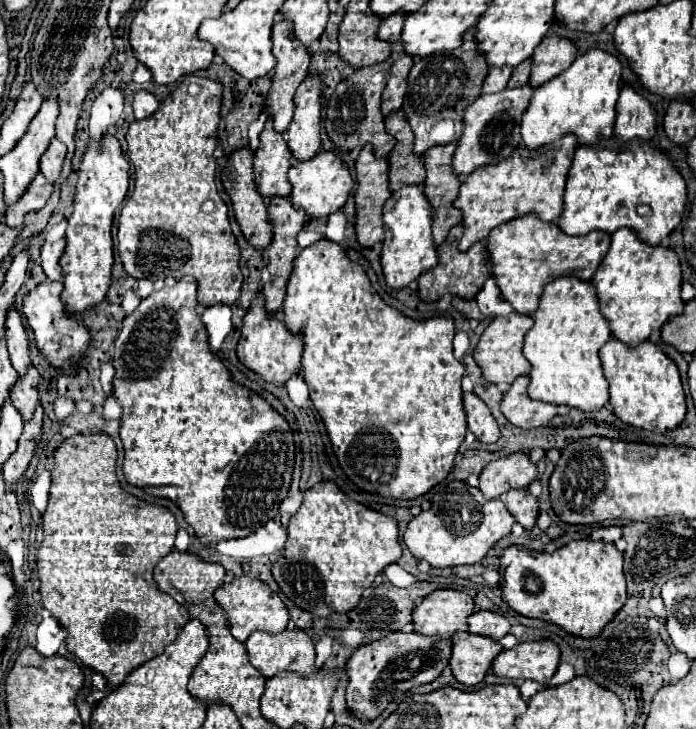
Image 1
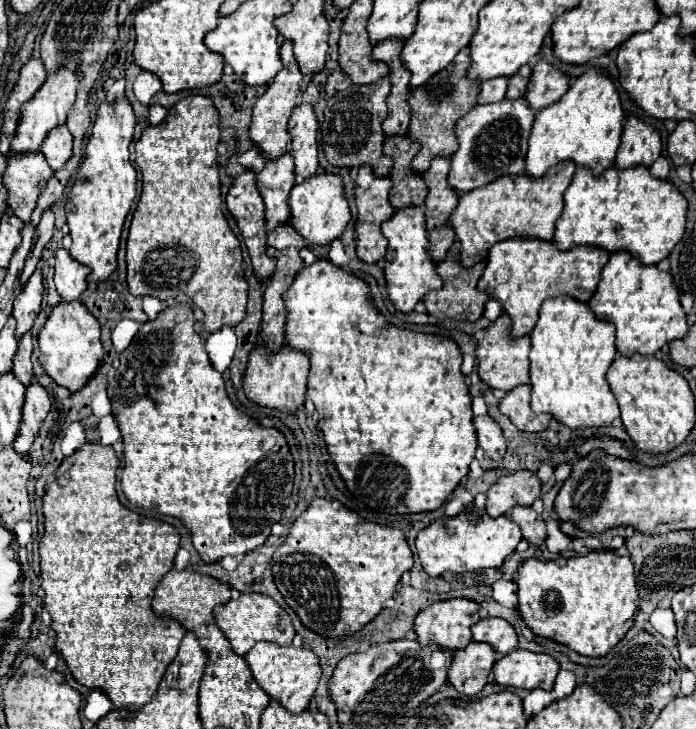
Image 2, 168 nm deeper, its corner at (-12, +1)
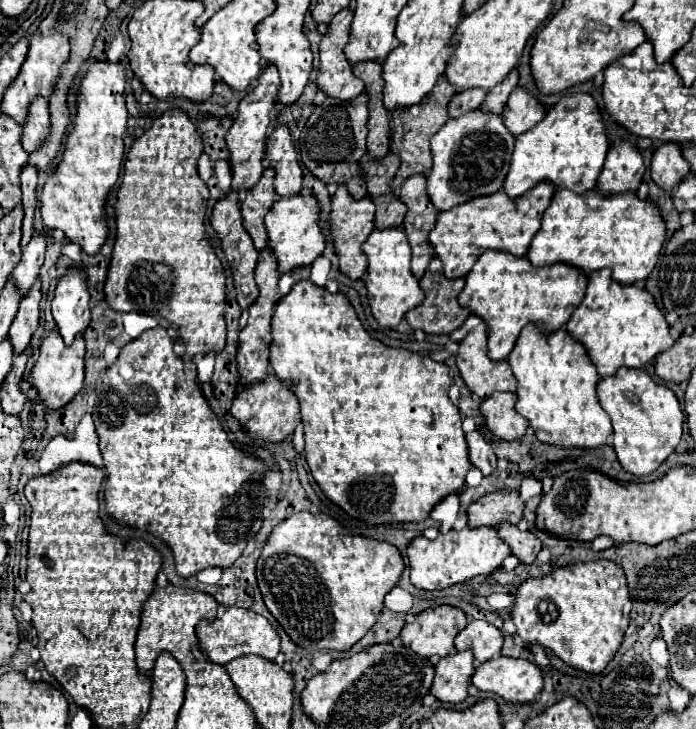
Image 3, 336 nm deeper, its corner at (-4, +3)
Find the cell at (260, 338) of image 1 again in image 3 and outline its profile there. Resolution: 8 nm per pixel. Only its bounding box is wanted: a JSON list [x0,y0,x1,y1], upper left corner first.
[230,375,300,443]

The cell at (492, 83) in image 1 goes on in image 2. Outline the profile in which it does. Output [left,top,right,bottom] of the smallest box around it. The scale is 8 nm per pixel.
[478,77,508,103]

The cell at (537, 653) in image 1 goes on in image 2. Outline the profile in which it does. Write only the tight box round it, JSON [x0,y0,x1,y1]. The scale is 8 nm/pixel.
[494,649,560,691]

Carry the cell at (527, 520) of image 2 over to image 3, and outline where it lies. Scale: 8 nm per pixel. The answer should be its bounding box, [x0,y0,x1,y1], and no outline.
[498,523,542,565]

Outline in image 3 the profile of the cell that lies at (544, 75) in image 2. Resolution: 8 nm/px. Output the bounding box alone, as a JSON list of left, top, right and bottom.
[502,87,546,137]

